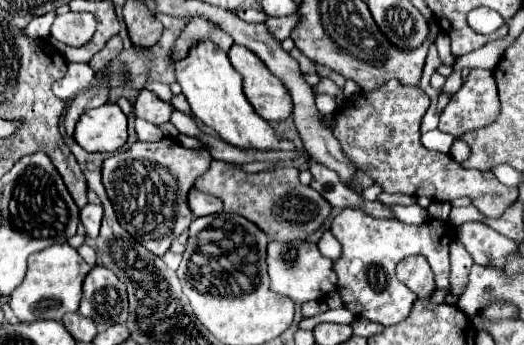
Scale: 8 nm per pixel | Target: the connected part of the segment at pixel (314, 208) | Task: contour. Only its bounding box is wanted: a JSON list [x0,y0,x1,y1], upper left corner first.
[195,160,333,242]

